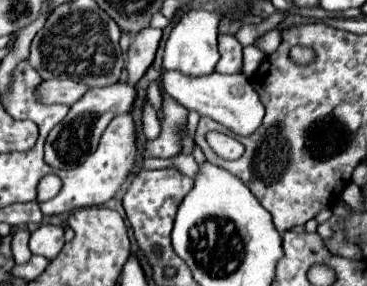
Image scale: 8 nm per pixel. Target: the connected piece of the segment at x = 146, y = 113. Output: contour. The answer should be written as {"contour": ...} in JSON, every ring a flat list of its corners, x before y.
{"contour":[[145,100,143,106,141,106,141,120,143,120,145,136,147,138,157,138,157,134,159,134,159,116,157,116,157,112,151,106,149,100]]}

